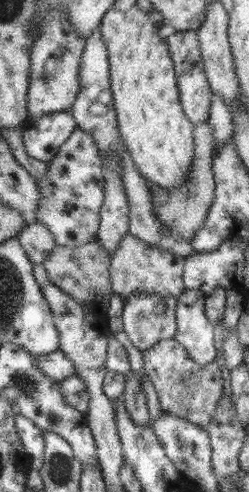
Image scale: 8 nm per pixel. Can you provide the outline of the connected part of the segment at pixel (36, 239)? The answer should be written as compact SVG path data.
M31 218L26 223L24 230L18 234L18 241L34 265L42 264L56 247L54 236L49 232L47 226Z

